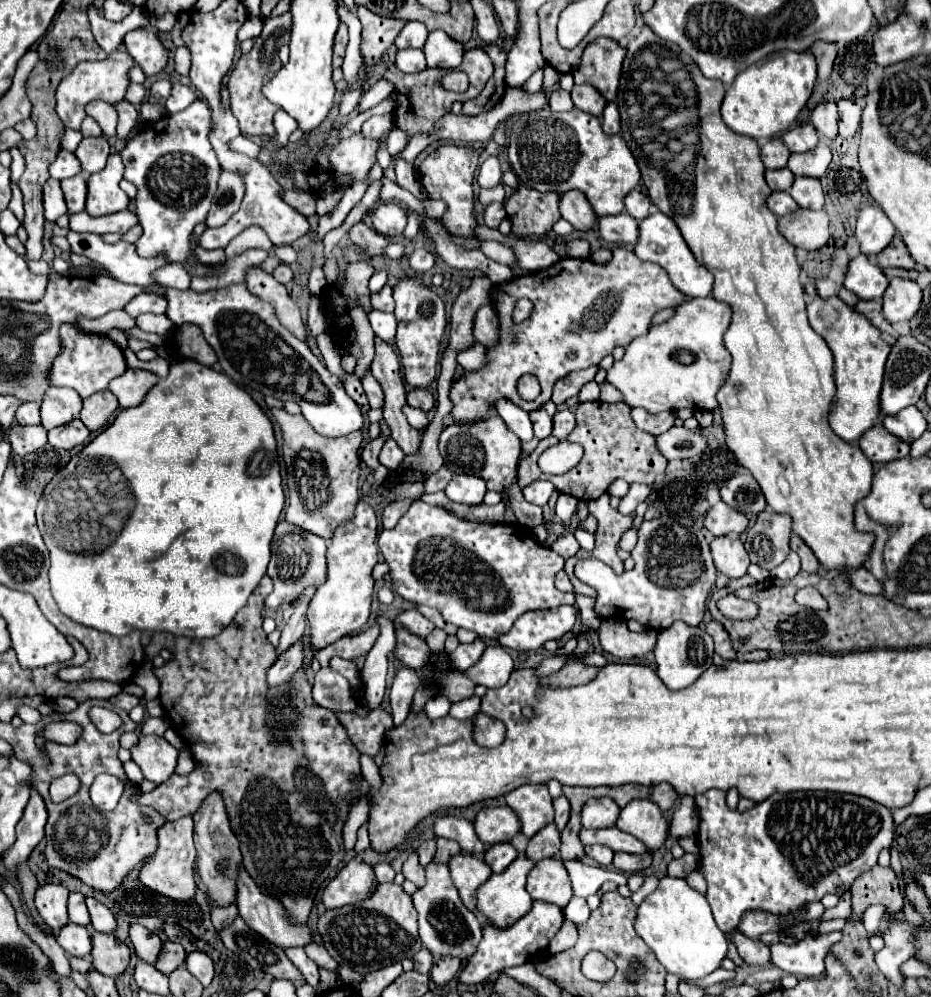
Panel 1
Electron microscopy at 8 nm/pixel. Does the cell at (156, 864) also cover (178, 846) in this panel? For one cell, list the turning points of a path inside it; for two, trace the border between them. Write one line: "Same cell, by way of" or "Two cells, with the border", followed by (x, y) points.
Same cell, by way of (167, 854)

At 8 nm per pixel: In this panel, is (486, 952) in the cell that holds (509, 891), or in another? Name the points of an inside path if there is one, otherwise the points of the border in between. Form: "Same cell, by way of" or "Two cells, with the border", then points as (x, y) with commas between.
Two cells, with the border (485, 922), (489, 922), (499, 929), (508, 929), (531, 910), (534, 900)

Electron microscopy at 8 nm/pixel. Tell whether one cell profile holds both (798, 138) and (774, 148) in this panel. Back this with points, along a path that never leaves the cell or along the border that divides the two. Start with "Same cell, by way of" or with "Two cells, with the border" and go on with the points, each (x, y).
Two cells, with the border (780, 135), (780, 138), (785, 142), (785, 145), (789, 148), (789, 151), (791, 151), (792, 154)

